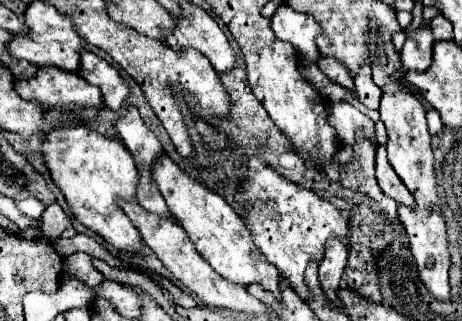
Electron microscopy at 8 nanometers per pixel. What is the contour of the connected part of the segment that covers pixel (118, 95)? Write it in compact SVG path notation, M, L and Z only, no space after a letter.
M83 50L81 52L81 70L79 76L83 76L89 84L97 84L103 94L103 102L107 108L119 112L121 104L129 96L129 84L121 78L121 74L107 64L103 58Z

